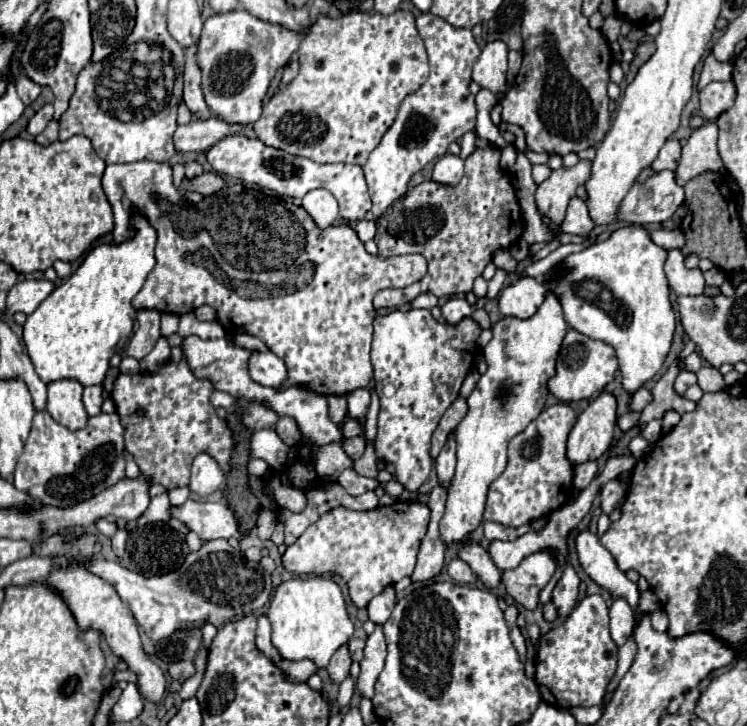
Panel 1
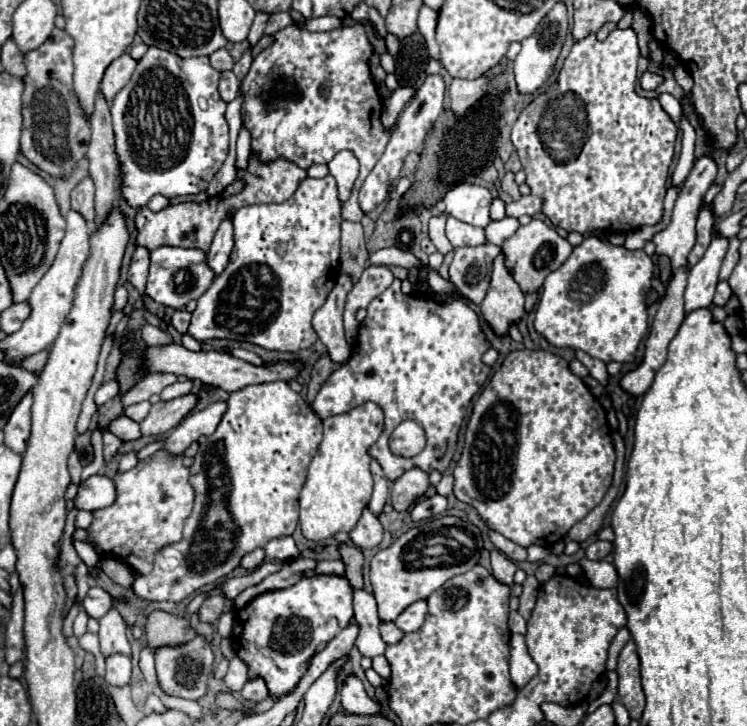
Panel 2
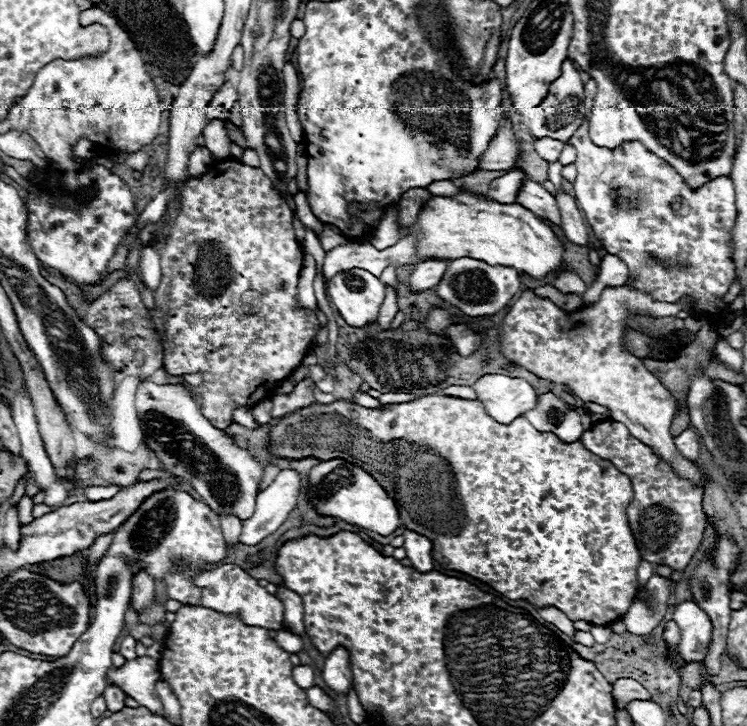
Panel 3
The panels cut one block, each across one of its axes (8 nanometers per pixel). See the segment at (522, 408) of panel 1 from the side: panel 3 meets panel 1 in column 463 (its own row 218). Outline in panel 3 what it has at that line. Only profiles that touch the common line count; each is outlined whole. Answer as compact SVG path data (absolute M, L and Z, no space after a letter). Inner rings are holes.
M458 192L454 198L444 198L444 196L434 196L426 208L420 210L418 222L404 230L404 232L420 232L420 256L424 260L428 258L476 258L482 260L490 266L508 266L518 272L528 274L534 280L542 280L552 272L560 272L564 268L564 246L560 238L554 234L554 230L536 214L526 210L520 204L496 204L484 200L484 196L468 194L468 192Z

